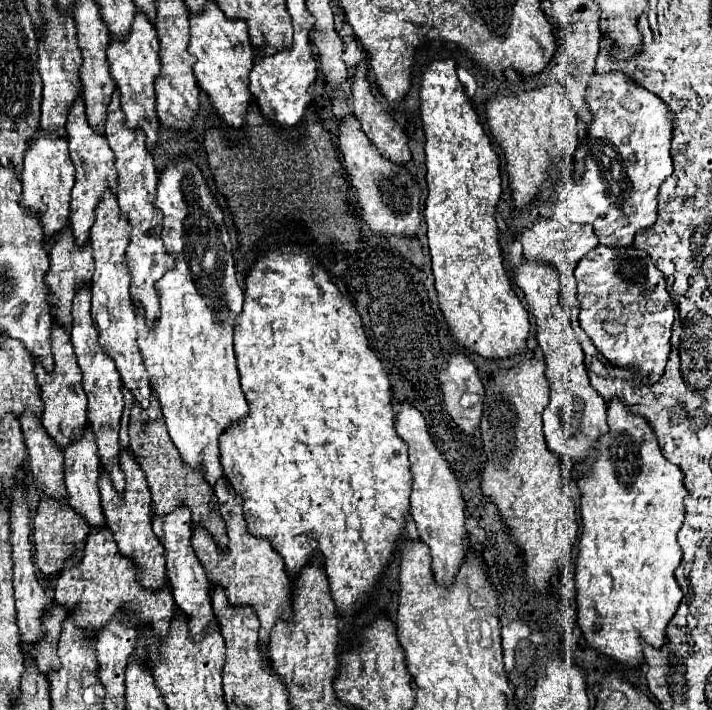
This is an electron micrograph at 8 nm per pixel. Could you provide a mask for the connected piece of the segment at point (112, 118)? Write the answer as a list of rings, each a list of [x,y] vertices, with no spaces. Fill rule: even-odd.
[[[114,90],[112,94],[112,102],[108,106],[108,118],[104,124],[106,130],[106,138],[114,150],[114,168],[118,172],[118,186],[116,186],[116,196],[118,196],[118,204],[120,210],[128,214],[128,222],[132,226],[130,232],[130,246],[126,250],[126,260],[130,266],[130,274],[132,274],[132,286],[130,286],[130,294],[132,300],[142,304],[146,314],[148,314],[148,322],[156,320],[156,310],[158,310],[158,298],[156,298],[156,288],[154,282],[158,282],[168,266],[168,256],[164,254],[164,244],[160,238],[162,228],[158,228],[162,224],[160,212],[154,206],[154,194],[156,194],[156,168],[154,168],[154,160],[152,154],[146,148],[146,134],[144,130],[132,130],[128,126],[124,126],[124,112],[120,108],[120,94],[118,90]]]

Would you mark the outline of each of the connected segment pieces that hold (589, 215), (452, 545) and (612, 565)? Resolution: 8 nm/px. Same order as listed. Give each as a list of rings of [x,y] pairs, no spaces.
[[[612,70],[606,74],[594,72],[586,88],[586,102],[592,112],[592,122],[584,138],[584,172],[572,178],[562,178],[556,172],[552,174],[558,194],[558,206],[564,210],[566,220],[592,224],[596,228],[600,244],[630,246],[636,232],[652,226],[652,222],[656,220],[660,186],[672,174],[670,144],[676,128],[676,114],[666,106],[664,100],[660,100],[656,94],[652,94],[640,84],[636,86],[636,82],[620,70]]]
[[[400,402],[396,412],[396,432],[408,444],[410,452],[410,472],[412,472],[412,494],[410,494],[410,514],[418,526],[420,540],[428,544],[432,554],[432,570],[438,584],[448,584],[456,576],[460,562],[464,560],[464,500],[458,488],[458,480],[450,472],[446,460],[440,456],[432,436],[428,434],[426,420],[418,408],[410,402]]]
[[[612,398],[608,402],[608,426],[610,426],[610,432],[602,434],[598,438],[598,456],[596,460],[590,464],[590,470],[588,474],[580,476],[578,478],[578,488],[580,488],[580,518],[582,518],[582,534],[580,534],[580,542],[578,542],[578,556],[576,556],[576,590],[578,590],[578,624],[584,632],[584,638],[588,640],[590,646],[598,648],[600,652],[608,654],[610,658],[622,662],[622,664],[628,664],[628,666],[640,666],[642,662],[642,644],[640,640],[644,638],[648,644],[652,646],[662,646],[666,642],[666,626],[672,618],[672,612],[676,612],[676,606],[680,604],[682,600],[682,590],[676,582],[676,576],[674,576],[674,570],[678,568],[680,560],[682,560],[682,550],[676,542],[676,534],[680,530],[680,524],[684,520],[684,506],[686,506],[686,500],[690,498],[690,490],[684,486],[684,474],[682,470],[668,462],[662,452],[660,452],[660,446],[658,446],[658,438],[656,438],[656,432],[654,428],[650,426],[650,422],[642,416],[642,414],[634,414],[628,410],[628,406],[620,404],[620,398]]]

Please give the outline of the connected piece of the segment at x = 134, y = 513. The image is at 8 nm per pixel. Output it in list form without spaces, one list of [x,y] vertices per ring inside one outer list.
[[[128,448],[120,452],[120,468],[126,474],[126,486],[122,492],[114,488],[110,472],[100,468],[100,498],[102,498],[102,512],[106,516],[106,526],[112,528],[116,544],[120,546],[120,554],[128,554],[130,558],[136,558],[144,566],[144,586],[158,586],[162,580],[166,580],[164,546],[152,532],[152,524],[150,524],[152,502],[150,502],[148,482],[142,466],[134,458],[132,450]]]

